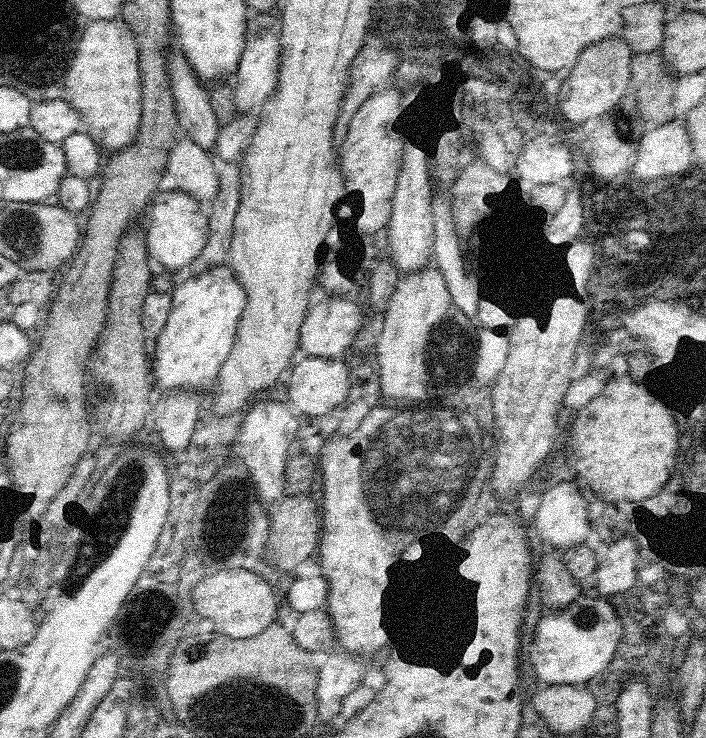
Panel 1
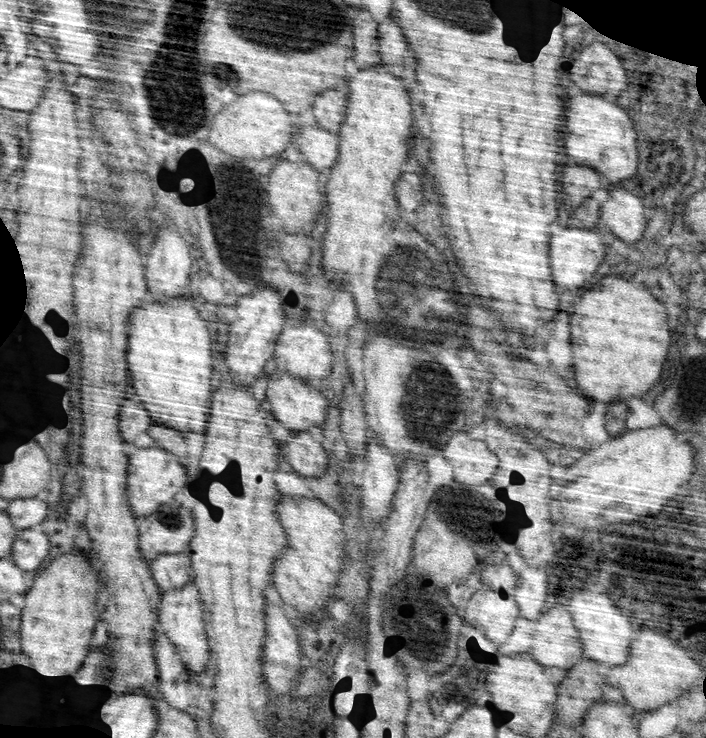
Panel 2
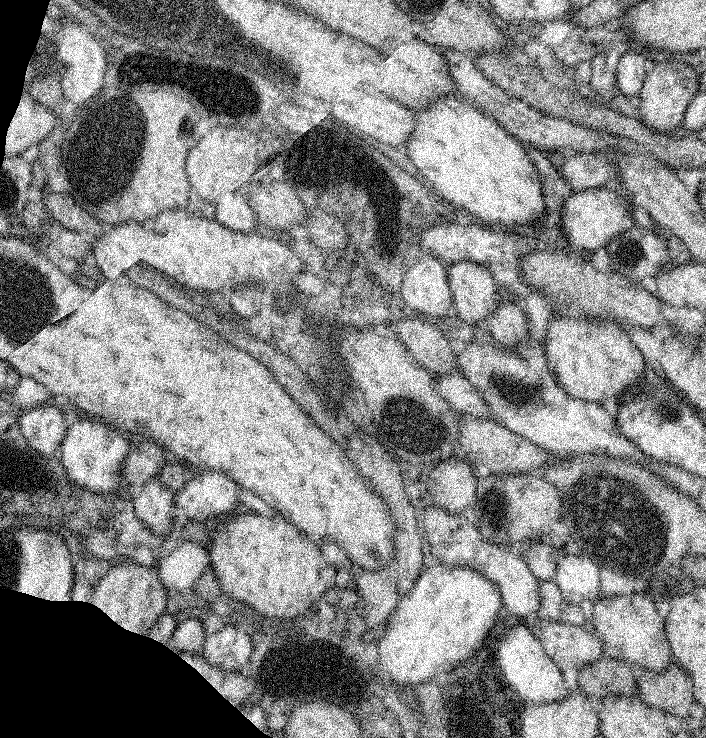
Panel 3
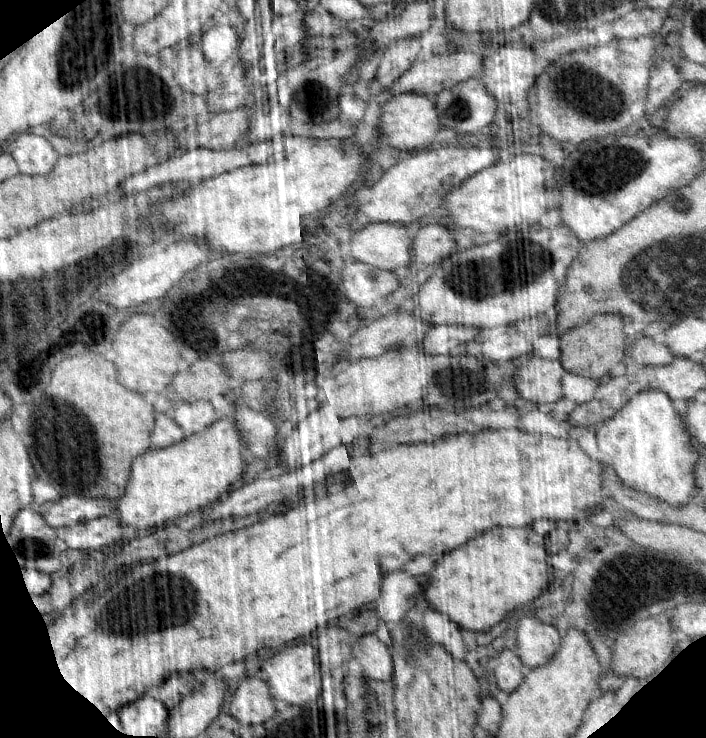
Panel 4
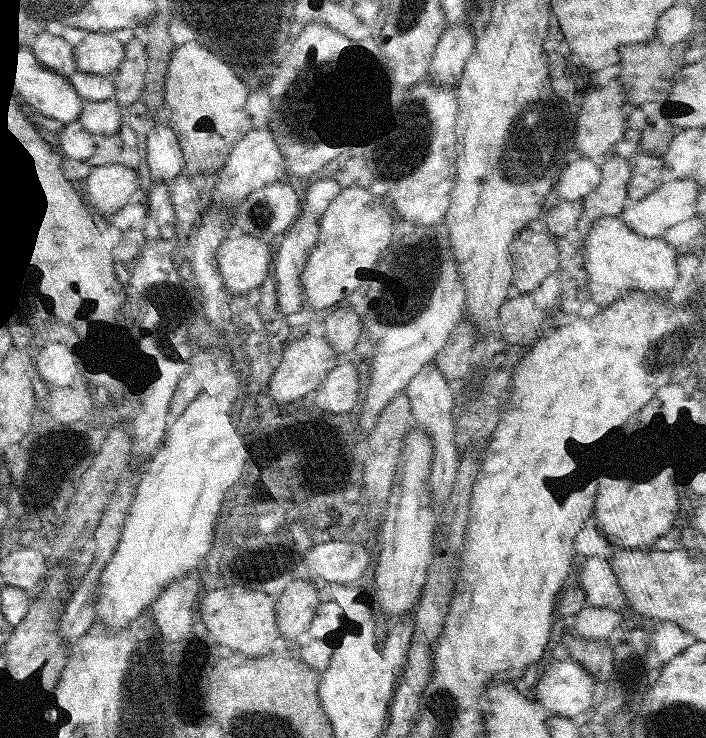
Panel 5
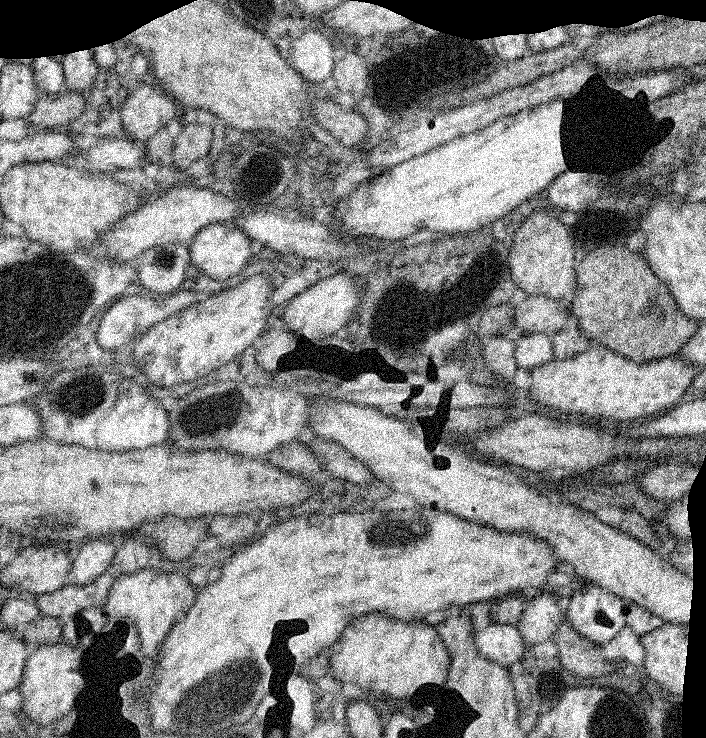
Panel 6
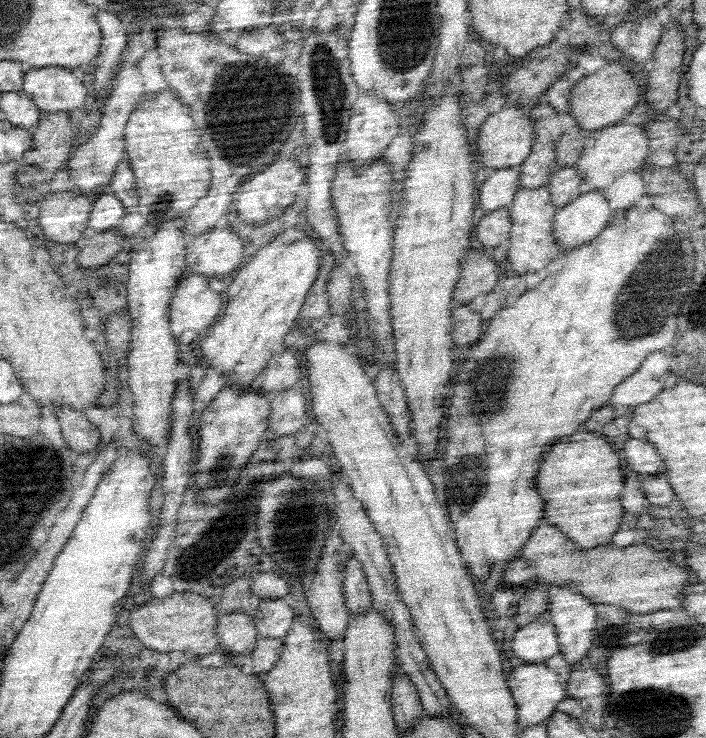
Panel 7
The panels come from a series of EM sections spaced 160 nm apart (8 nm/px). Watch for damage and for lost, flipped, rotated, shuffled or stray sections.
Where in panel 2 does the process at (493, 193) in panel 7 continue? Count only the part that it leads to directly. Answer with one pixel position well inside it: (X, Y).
(492, 611)

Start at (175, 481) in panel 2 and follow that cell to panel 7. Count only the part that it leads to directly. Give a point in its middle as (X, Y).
(194, 306)

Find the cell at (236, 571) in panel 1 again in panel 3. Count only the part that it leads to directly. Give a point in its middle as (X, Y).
(219, 166)

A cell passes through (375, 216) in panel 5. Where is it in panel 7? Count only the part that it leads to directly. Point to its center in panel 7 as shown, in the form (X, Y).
(263, 303)

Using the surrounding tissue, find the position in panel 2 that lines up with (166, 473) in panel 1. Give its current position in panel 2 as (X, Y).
(172, 253)

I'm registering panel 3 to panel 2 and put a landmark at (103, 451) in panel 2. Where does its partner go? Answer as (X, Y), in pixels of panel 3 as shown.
(611, 164)

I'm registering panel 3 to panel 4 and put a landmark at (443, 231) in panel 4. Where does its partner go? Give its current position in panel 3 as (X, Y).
(507, 308)

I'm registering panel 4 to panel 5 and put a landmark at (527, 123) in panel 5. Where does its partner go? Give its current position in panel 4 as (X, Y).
(685, 260)

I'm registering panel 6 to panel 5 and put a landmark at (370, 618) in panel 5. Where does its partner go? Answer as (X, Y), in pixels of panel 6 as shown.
(541, 420)

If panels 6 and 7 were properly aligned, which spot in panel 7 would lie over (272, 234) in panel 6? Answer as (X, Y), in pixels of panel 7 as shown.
(176, 342)

